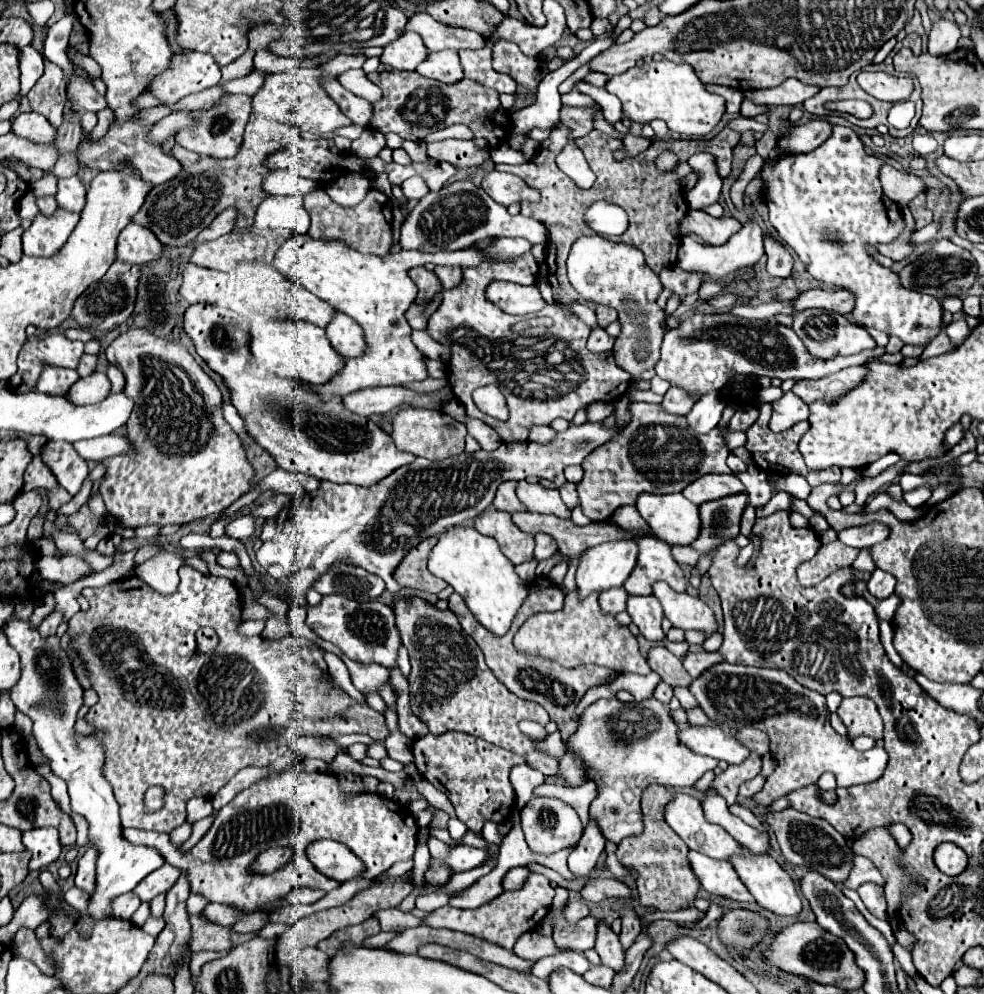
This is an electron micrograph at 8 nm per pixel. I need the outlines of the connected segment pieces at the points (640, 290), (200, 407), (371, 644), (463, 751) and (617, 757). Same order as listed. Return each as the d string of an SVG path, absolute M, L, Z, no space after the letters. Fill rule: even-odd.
M583 236L579 238L569 254L567 260L569 282L585 300L595 304L605 304L617 310L621 332L613 344L613 356L619 368L629 372L633 378L647 368L653 368L659 360L659 346L663 340L663 320L665 312L657 306L657 296L661 294L663 286L659 276L645 266L641 250L631 244L611 242L603 236Z
M133 328L133 330L127 330L123 332L121 336L117 336L105 350L105 356L111 364L119 364L119 368L123 370L125 378L127 378L127 386L125 386L125 394L131 398L135 398L135 410L127 422L127 438L135 444L137 448L137 454L131 454L131 456L115 456L115 458L109 458L105 460L105 464L109 466L107 470L107 476L101 484L101 496L103 496L103 502L107 506L107 512L111 516L115 516L123 526L127 528L139 528L143 524L159 524L159 526L165 526L165 524L187 524L195 518L205 518L209 514L217 514L221 510L225 510L227 506L231 506L235 500L239 500L243 494L247 494L255 484L251 482L253 478L253 468L251 464L247 462L247 456L245 456L245 448L241 444L241 440L237 438L237 434L233 432L233 428L225 422L223 414L221 414L221 402L223 402L223 396L219 392L219 388L215 386L215 382L203 372L203 368L193 360L193 356L189 352L183 350L181 344L177 342L169 342L165 338L157 338L153 336L149 330L145 328Z
M341 594L323 596L317 606L309 606L305 624L323 640L333 642L355 662L361 664L381 664L385 668L393 668L397 664L397 648L399 648L399 632L395 628L393 610L377 600L369 600L357 604L355 600L347 600Z
M447 732L443 736L427 734L413 742L411 752L417 770L451 800L457 818L467 830L481 836L487 820L495 824L507 822L515 804L515 788L511 786L509 772L517 764L527 764L525 758L463 732Z
M617 698L611 700L597 700L593 702L581 716L579 730L571 736L569 746L583 758L591 780L599 786L599 796L591 804L589 814L597 818L601 832L607 840L619 844L627 836L641 834L643 830L642 814L640 810L641 792L645 786L657 782L665 788L685 788L695 786L695 782L707 771L714 770L719 761L714 758L705 758L691 752L685 744L679 742L679 726L669 714L669 708L655 698L647 698L643 702L619 702Z

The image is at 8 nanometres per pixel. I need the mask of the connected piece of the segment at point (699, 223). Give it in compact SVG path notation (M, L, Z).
M691 210L681 218L681 236L697 234L707 244L725 244L737 230L741 222L735 218L711 218L703 210Z

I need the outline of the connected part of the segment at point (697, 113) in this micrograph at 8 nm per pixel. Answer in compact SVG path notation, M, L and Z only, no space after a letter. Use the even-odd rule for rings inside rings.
M651 60L641 66L633 66L619 76L613 76L605 88L621 100L625 118L639 124L659 118L669 126L671 132L677 134L701 138L709 134L725 114L725 98L709 92L689 64Z

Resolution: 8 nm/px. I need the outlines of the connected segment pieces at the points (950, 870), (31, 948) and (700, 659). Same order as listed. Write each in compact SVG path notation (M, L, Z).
M941 844L935 850L935 866L947 876L957 876L967 868L967 854L955 844Z
M19 928L17 934L15 934L15 946L17 946L17 950L15 950L17 956L31 960L47 976L53 976L55 974L53 958L49 958L49 954L45 954L45 950L41 950L41 944L35 938L35 930Z
M689 652L683 658L683 666L693 678L699 678L705 670L709 670L709 666L715 666L719 662L725 662L725 658L721 658L719 652L713 652L713 654L709 654L709 652Z

